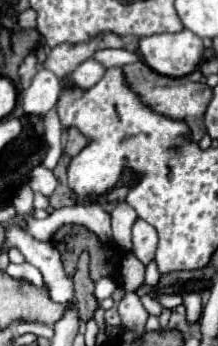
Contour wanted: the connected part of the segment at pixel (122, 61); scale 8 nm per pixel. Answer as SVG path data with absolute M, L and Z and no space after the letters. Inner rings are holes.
M99 50L99 54L95 54L95 60L103 62L107 68L111 66L125 66L125 64L133 64L139 60L137 54L129 52L129 50Z

